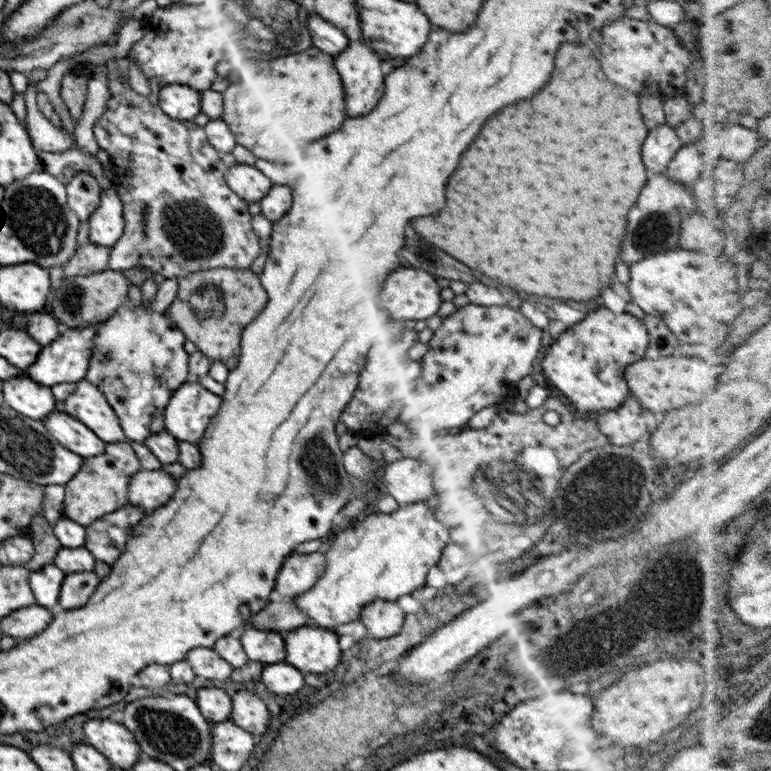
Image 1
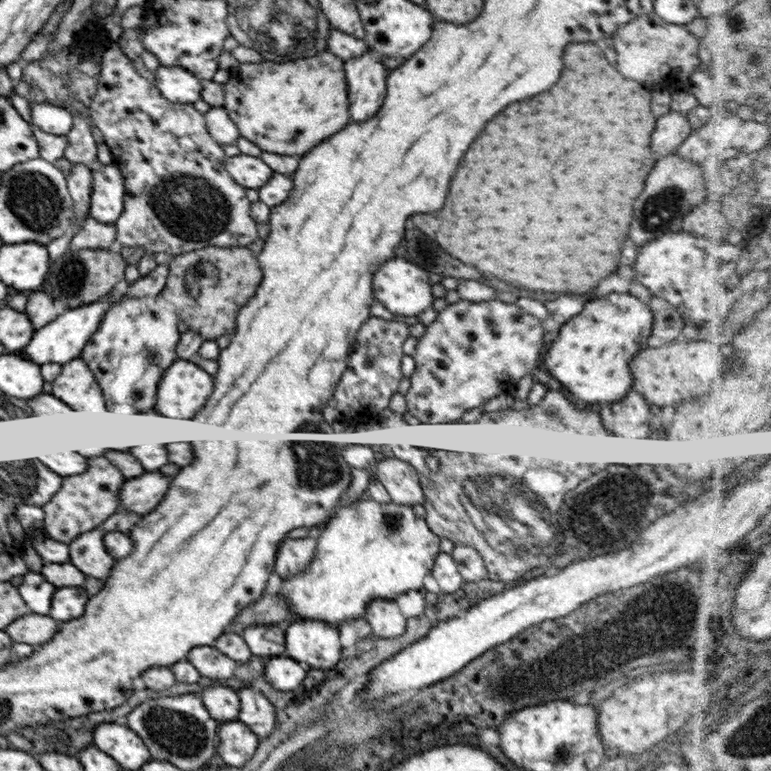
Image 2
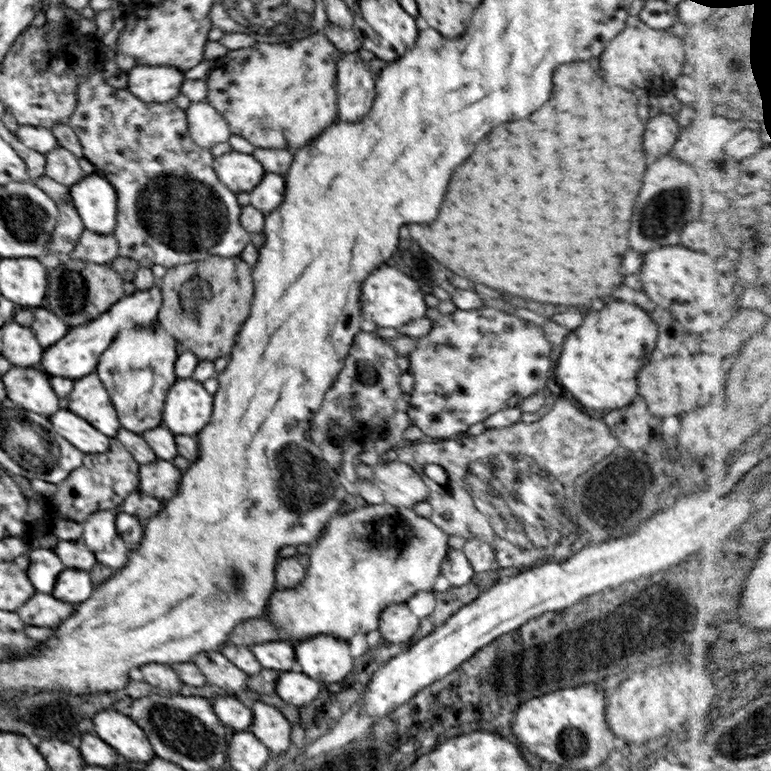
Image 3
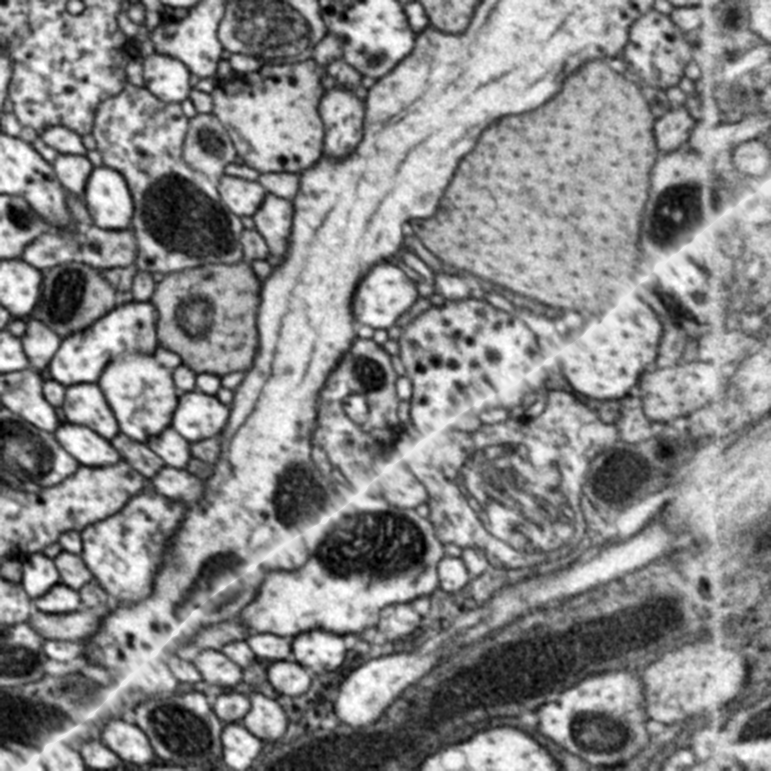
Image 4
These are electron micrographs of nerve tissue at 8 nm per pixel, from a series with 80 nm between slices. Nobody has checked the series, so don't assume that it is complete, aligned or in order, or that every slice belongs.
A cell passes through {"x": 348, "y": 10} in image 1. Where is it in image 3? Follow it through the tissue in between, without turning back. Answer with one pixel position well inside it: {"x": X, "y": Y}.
{"x": 338, "y": 13}

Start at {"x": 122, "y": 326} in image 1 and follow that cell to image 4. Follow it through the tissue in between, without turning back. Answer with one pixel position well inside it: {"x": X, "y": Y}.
{"x": 144, "y": 397}

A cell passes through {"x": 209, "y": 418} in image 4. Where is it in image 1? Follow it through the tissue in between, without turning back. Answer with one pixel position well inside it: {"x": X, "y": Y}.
{"x": 193, "y": 408}

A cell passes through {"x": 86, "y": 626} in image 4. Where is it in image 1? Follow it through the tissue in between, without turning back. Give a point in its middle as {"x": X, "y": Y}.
{"x": 28, "y": 622}

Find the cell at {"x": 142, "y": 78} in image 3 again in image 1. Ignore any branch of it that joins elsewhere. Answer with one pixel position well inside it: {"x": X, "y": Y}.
{"x": 180, "y": 102}

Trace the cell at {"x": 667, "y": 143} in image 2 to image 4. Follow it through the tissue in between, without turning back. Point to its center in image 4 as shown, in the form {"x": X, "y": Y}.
{"x": 674, "y": 128}

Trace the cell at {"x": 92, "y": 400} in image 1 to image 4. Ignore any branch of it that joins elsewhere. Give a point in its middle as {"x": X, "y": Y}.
{"x": 85, "y": 405}

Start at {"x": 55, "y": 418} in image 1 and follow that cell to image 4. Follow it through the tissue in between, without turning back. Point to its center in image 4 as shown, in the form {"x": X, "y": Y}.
{"x": 90, "y": 448}

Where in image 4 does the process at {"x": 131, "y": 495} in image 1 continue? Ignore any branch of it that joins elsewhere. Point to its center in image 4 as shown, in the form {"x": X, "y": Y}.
{"x": 174, "y": 483}

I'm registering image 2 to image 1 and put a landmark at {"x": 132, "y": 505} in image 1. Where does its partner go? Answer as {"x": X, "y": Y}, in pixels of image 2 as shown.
{"x": 115, "y": 516}

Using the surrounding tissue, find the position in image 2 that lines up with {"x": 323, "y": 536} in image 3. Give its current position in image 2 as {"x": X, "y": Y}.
{"x": 327, "y": 521}

